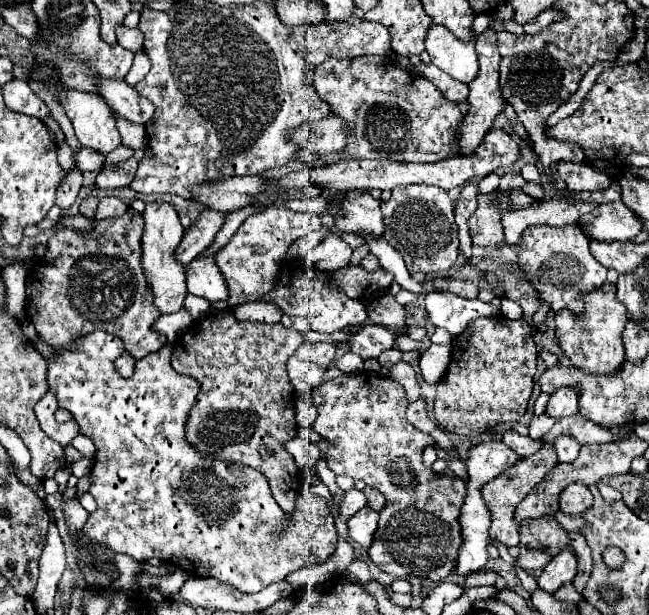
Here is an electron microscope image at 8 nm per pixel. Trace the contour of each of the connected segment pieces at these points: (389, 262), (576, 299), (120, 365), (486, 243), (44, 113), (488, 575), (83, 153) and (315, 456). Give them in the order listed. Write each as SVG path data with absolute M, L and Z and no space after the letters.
M363 235L369 251L379 259L381 267L389 269L393 275L395 275L395 281L399 285L403 285L403 289L407 291L413 291L413 293L421 293L423 291L423 285L413 281L411 275L407 273L407 267L403 263L403 257L399 251L395 251L395 247L391 247L383 237L373 237L373 235Z
M577 223L565 227L527 227L521 233L517 265L523 273L523 279L529 281L537 291L537 299L547 303L553 315L567 309L577 319L583 315L583 295L601 287L607 275L607 267L599 265L595 257L591 257L589 239Z
M123 353L117 361L115 361L115 369L121 377L131 377L133 375L133 369L135 369L135 359L127 353Z
M499 193L491 195L479 195L477 197L477 211L469 219L469 233L473 239L473 245L481 247L499 247L505 241L503 225L501 225L501 213L497 209L491 209L491 197L497 197Z
M13 79L9 83L3 85L3 97L9 109L23 113L23 115L31 115L37 119L49 119L49 107L31 91L31 87L21 81L21 79Z
M477 571L477 573L471 573L463 579L463 587L469 589L469 587L481 587L481 585L493 585L497 579L497 573L495 571Z
M79 149L77 157L75 157L75 165L81 169L81 171L99 171L105 163L105 155L99 153L99 151L93 151L93 149Z
M295 437L291 441L285 443L285 449L293 455L295 463L301 467L301 469L309 469L313 471L315 469L315 463L321 459L321 451L317 449L317 445L301 439L301 437Z

